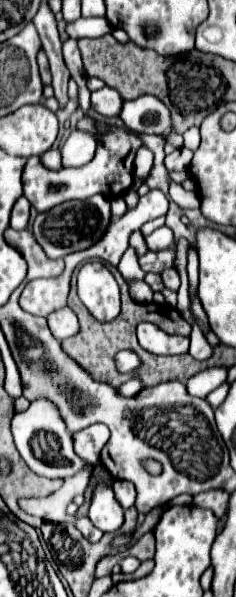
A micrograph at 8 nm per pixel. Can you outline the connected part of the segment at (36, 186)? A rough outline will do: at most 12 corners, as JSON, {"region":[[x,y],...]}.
{"region":[[112,126],[96,132],[96,156],[54,172],[30,156],[24,196],[38,212],[94,194],[124,196],[140,138]]}

